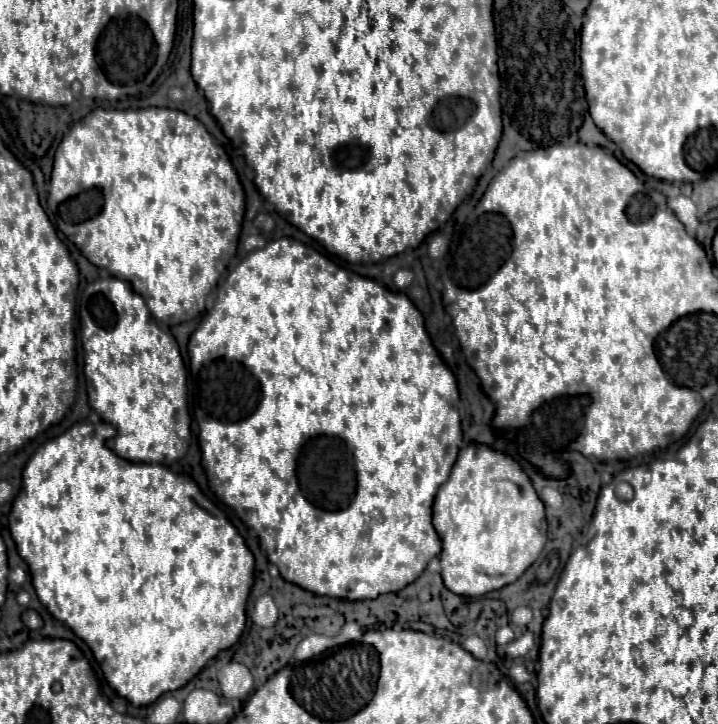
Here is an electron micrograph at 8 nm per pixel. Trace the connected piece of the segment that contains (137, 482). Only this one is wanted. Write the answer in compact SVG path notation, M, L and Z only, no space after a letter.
M76 423L64 435L44 443L30 457L30 461L22 471L22 489L12 503L12 511L8 515L8 527L16 543L18 555L26 561L30 569L32 585L36 589L40 603L56 619L66 623L72 629L72 633L92 649L92 655L100 663L100 669L108 685L120 697L128 699L134 707L142 707L154 703L160 695L168 691L176 691L184 687L194 675L198 675L200 669L222 651L222 633L224 633L224 649L232 647L238 641L246 625L246 601L250 587L254 583L254 575L252 575L254 557L244 545L244 539L238 535L234 525L228 521L228 517L212 501L204 497L204 493L190 477L174 475L164 465L130 463L122 457L116 457L114 451L106 445L108 439L114 439L114 435L116 429L108 423L96 423L96 425Z

